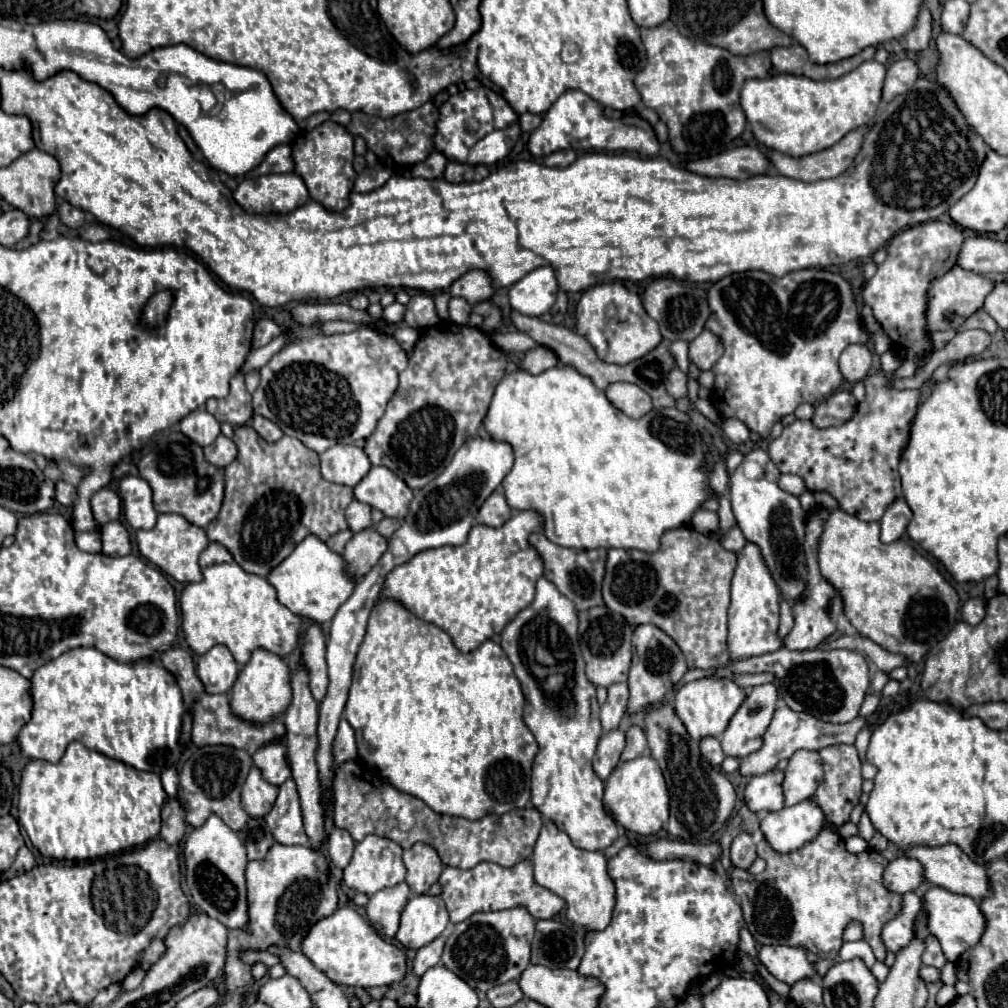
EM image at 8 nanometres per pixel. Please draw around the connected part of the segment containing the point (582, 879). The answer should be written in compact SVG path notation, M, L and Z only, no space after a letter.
M545 820L533 848L533 866L535 882L567 902L567 918L575 926L585 930L603 930L609 924L615 902L615 886L607 874L607 858L601 850L587 852L573 846L565 832L557 830L551 820Z

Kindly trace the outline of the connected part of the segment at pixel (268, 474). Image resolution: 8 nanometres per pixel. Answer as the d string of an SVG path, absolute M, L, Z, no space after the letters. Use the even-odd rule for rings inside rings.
M251 426L235 428L233 442L237 444L237 458L225 468L225 498L219 516L205 528L207 538L213 542L223 544L233 560L251 574L267 578L269 572L279 566L293 548L309 534L321 538L323 542L329 540L333 534L347 530L345 522L345 508L353 500L353 488L333 484L323 480L319 472L319 456L317 452L309 450L295 438L283 436L279 442L267 444Z

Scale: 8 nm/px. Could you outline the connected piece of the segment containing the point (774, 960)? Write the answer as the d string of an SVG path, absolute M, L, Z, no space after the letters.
M763 946L759 950L759 962L781 982L789 986L797 980L815 976L815 966L807 958L805 948L791 948L791 946Z

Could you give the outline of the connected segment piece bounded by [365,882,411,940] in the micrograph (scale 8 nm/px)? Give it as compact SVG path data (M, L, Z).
M405 882L379 890L369 898L367 904L367 916L371 926L377 930L377 934L385 936L387 940L393 940L399 928L399 916L401 910L405 908L407 900L411 896L411 890Z

